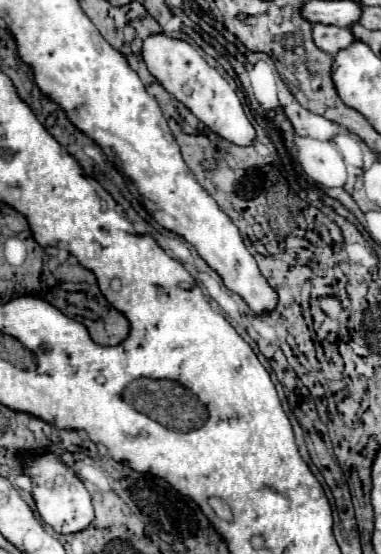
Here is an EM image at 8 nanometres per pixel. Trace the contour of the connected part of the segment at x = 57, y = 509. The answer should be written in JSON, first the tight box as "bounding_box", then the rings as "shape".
{"bounding_box":[25,453,93,535],"shape":[[[45,453],[45,455],[39,455],[33,461],[29,461],[25,465],[25,471],[33,481],[31,493],[37,503],[39,515],[45,519],[47,525],[59,527],[59,533],[63,533],[63,535],[89,527],[89,523],[93,521],[91,497],[89,497],[85,485],[77,479],[77,475],[73,475],[69,471],[69,467],[63,461],[57,461],[57,457],[53,457],[53,453]]]}

